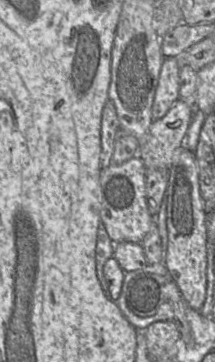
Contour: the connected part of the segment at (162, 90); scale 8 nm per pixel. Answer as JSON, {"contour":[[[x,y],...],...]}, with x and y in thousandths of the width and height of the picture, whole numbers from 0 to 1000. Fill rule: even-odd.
{"contour":[[[763,160],[707,290],[707,331],[740,331],[833,273],[833,180],[819,160]]]}

